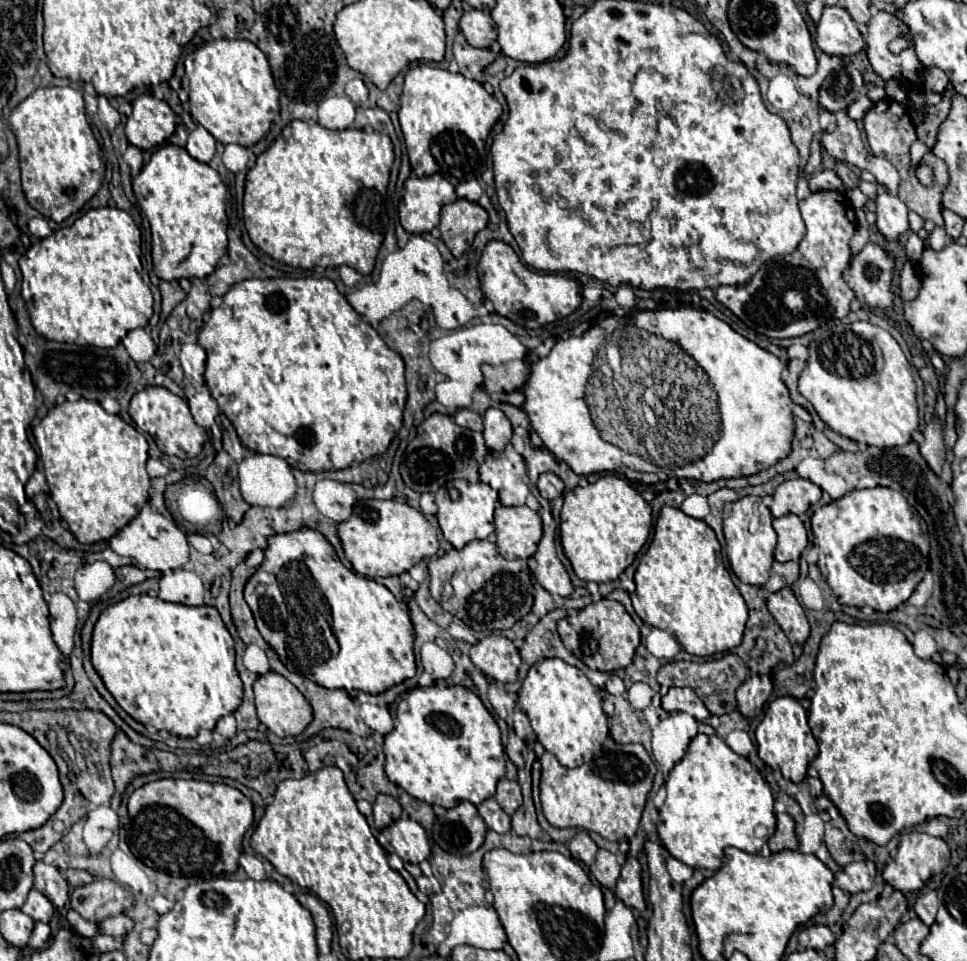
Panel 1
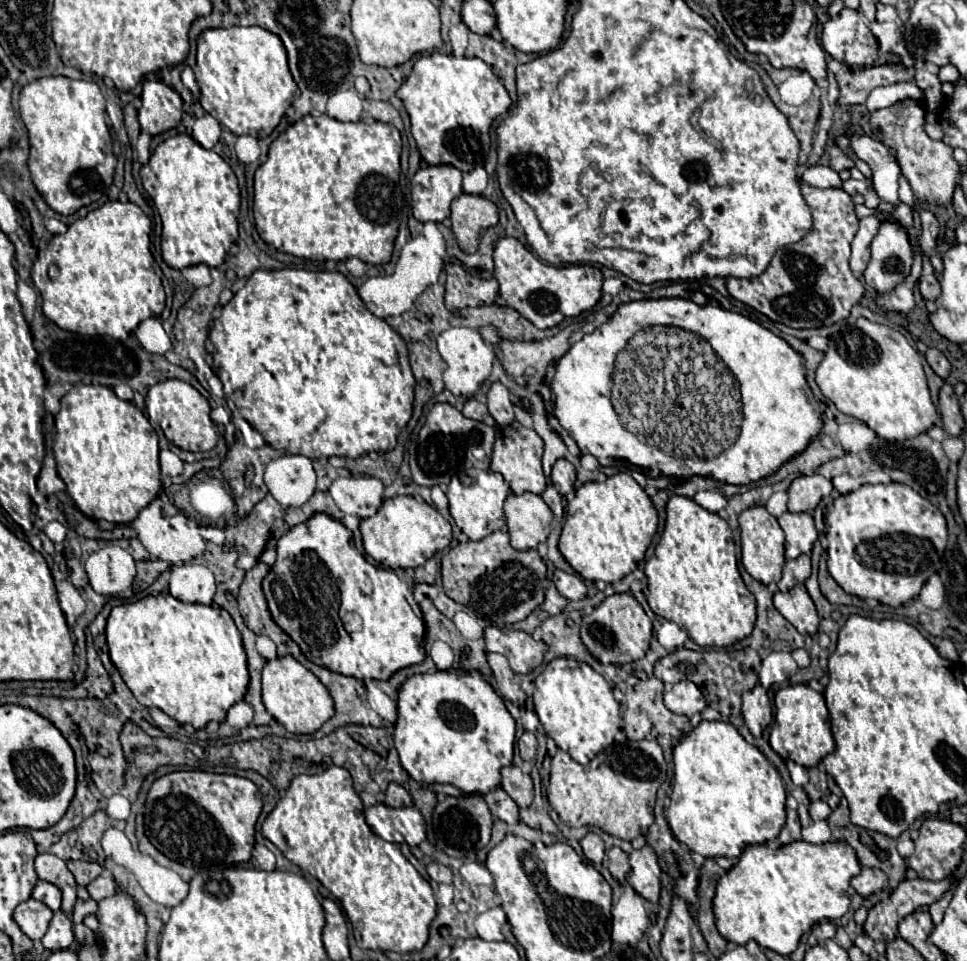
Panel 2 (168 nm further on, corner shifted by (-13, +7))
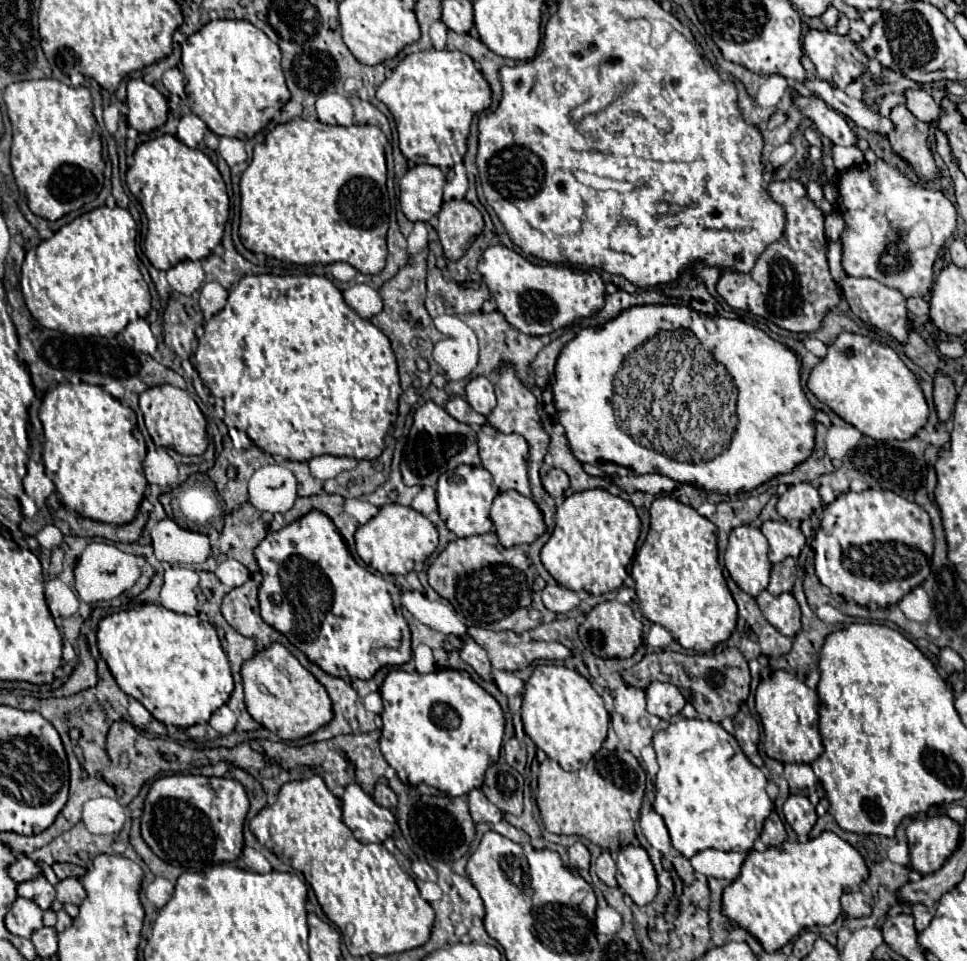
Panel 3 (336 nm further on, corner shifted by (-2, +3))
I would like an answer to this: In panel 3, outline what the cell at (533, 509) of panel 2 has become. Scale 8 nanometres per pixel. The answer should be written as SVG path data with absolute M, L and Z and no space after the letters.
M508 490L496 496L496 500L492 502L490 520L494 522L496 534L504 548L532 544L546 532L540 508L532 498L526 498L516 490Z

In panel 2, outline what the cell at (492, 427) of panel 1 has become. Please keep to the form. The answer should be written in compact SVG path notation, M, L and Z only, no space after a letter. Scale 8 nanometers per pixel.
M495 382L491 386L491 390L487 394L487 406L489 406L489 414L495 418L495 422L499 426L509 426L515 422L511 394L501 382Z

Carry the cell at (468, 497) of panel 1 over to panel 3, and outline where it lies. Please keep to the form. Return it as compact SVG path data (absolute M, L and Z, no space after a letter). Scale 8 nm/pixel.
M458 466L454 470L448 470L440 476L436 486L436 500L438 500L438 512L440 518L446 522L446 526L458 536L468 538L474 534L486 534L492 530L490 520L490 504L496 498L498 488L492 482L492 476L482 466Z

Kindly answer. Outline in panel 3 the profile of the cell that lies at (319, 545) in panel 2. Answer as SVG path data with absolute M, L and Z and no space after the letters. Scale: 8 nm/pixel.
M312 510L286 528L268 532L256 546L254 556L264 578L258 594L264 622L280 630L308 660L324 668L324 672L340 678L370 680L382 666L400 666L412 659L411 632L401 613L400 589L382 576L374 576L354 560L338 528L326 514Z

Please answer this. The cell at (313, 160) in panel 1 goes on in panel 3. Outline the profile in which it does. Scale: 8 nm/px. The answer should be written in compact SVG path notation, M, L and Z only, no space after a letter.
M290 120L286 124L278 124L270 130L264 142L254 146L254 158L240 178L240 240L250 252L262 252L270 258L292 262L292 264L332 264L332 262L348 262L362 274L380 274L386 264L386 230L388 230L388 214L390 202L386 192L386 160L384 160L384 144L386 136L378 126L370 124L352 124L352 126L328 126L318 120Z

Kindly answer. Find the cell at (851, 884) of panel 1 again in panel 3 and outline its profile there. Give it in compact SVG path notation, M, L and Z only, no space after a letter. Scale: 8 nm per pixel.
M848 892L842 896L842 910L848 918L862 918L872 914L872 900L862 892Z

